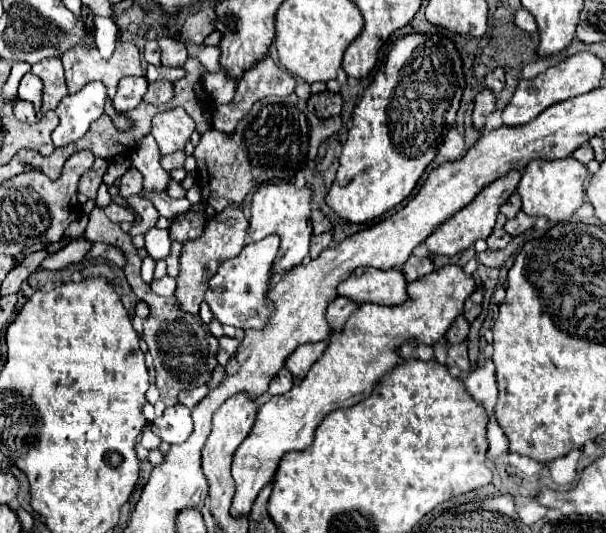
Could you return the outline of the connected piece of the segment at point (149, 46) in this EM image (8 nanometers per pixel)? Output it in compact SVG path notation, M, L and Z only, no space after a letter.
M148 41L144 47L144 59L152 65L160 65L160 51L158 51L158 43L156 41Z

